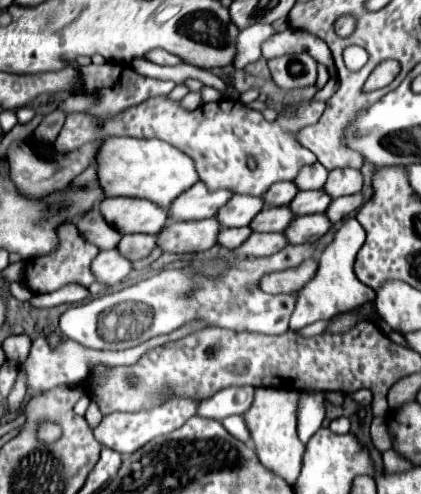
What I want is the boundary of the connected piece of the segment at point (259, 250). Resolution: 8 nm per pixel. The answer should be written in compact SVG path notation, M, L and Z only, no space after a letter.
M254 232L252 238L248 238L248 242L244 242L244 246L240 246L240 250L234 250L234 252L262 258L262 256L270 256L270 254L280 252L288 244L290 242L284 234L258 234L258 232Z

